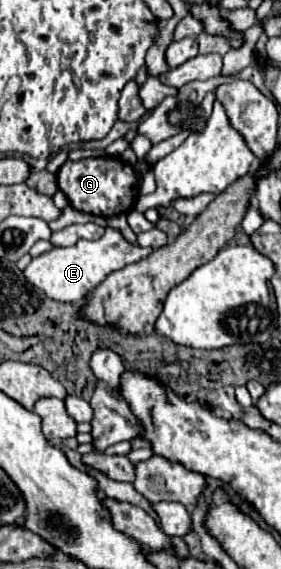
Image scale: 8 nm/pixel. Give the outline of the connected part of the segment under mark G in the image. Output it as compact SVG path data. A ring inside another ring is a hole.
M112 156L86 158L80 162L68 160L58 170L56 180L58 180L58 188L66 194L72 208L104 218L130 212L138 196L138 176L134 168L122 158L112 158Z

